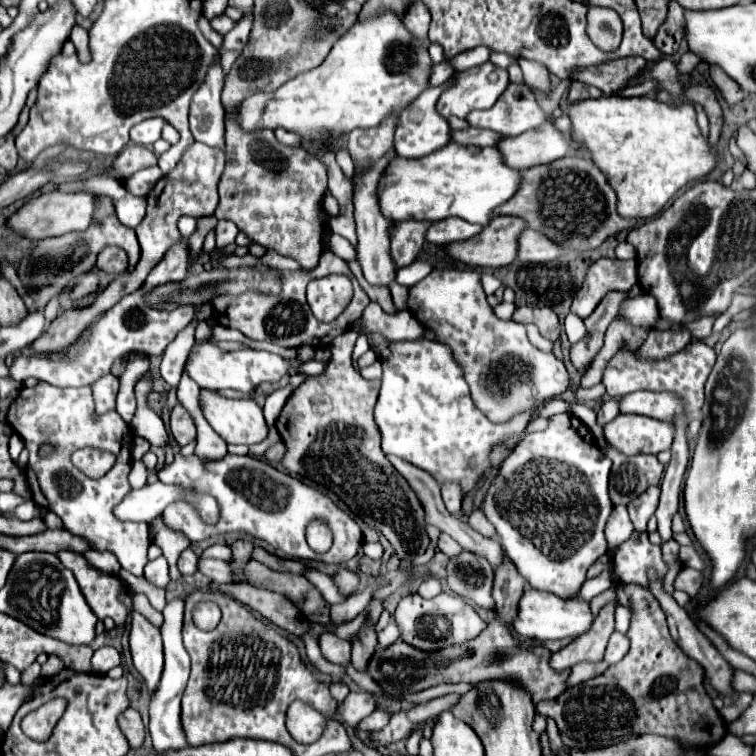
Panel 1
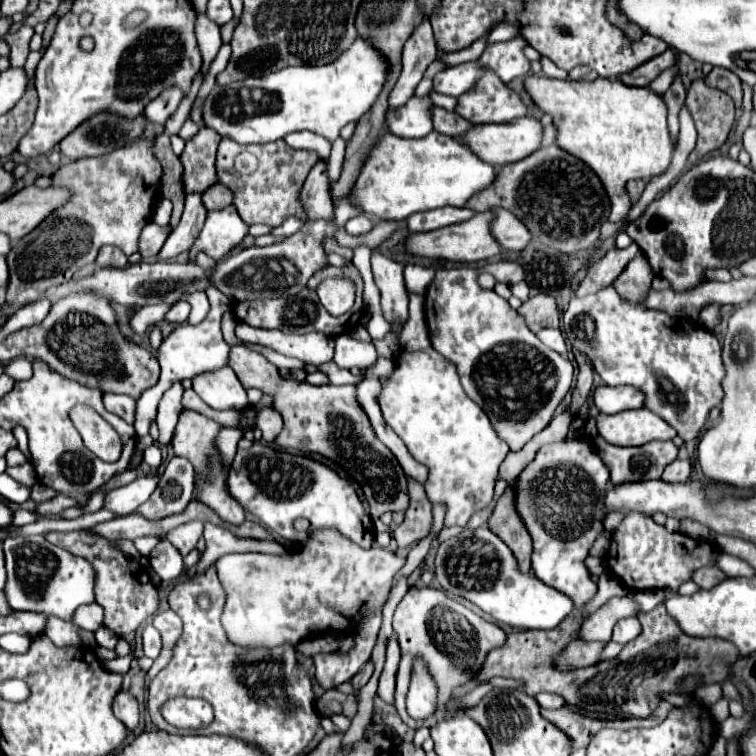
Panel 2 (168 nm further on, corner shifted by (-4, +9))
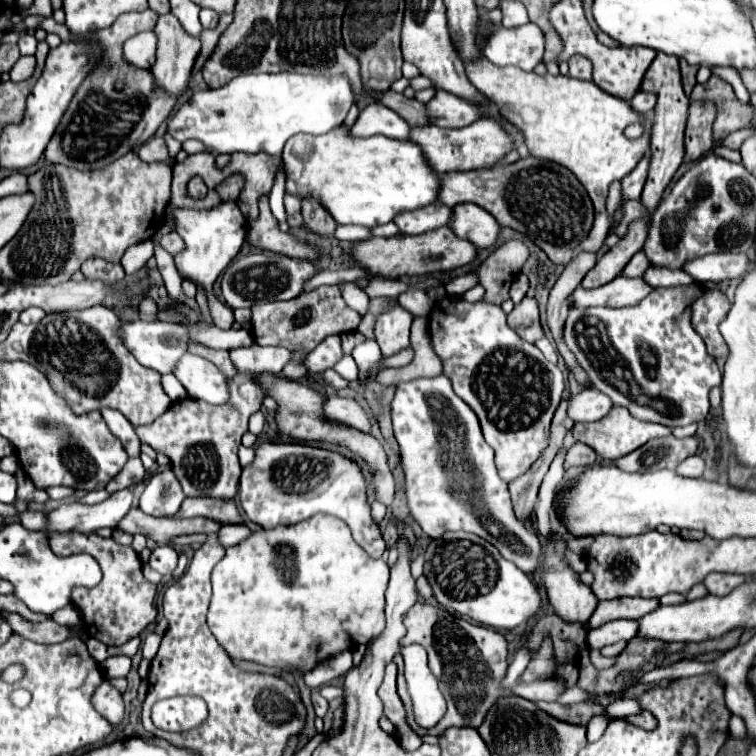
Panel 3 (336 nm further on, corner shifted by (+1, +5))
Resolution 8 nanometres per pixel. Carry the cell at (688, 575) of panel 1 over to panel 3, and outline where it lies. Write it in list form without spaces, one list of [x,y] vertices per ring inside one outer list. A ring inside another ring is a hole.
[[[709,573],[709,577],[705,577],[705,585],[709,589],[709,593],[713,595],[727,595],[731,593],[735,587],[739,587],[741,583],[745,583],[747,577],[745,575],[731,575],[731,573]]]

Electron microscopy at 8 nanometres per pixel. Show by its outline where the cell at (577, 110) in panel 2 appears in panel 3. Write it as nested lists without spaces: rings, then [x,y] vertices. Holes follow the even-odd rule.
[[[479,15],[479,23],[477,23],[477,33],[475,33],[475,45],[477,45],[477,49],[479,49],[479,59],[477,61],[463,61],[463,65],[465,65],[465,71],[467,71],[467,77],[469,77],[469,81],[481,91],[481,93],[485,93],[495,105],[497,105],[497,109],[499,109],[499,115],[505,119],[505,121],[509,121],[511,125],[515,125],[521,133],[523,133],[523,139],[525,139],[525,145],[527,145],[527,149],[529,149],[529,153],[533,155],[533,157],[539,157],[539,159],[549,159],[549,161],[553,161],[553,163],[559,163],[559,165],[563,165],[563,167],[567,167],[579,181],[581,181],[581,185],[587,189],[587,193],[589,193],[589,197],[591,197],[591,201],[593,201],[593,205],[595,205],[595,221],[593,221],[593,227],[591,227],[591,231],[589,231],[589,235],[587,235],[587,239],[585,241],[581,241],[581,245],[577,247],[577,251],[591,251],[591,253],[597,253],[599,249],[601,249],[601,245],[603,245],[603,241],[605,241],[605,237],[607,237],[607,233],[609,233],[609,217],[607,217],[607,209],[605,209],[605,197],[607,197],[607,189],[609,189],[609,185],[611,185],[611,181],[619,181],[619,179],[623,179],[627,173],[631,173],[633,169],[635,169],[635,165],[637,165],[637,161],[647,153],[647,147],[649,147],[649,131],[651,131],[651,127],[647,125],[647,121],[645,121],[645,117],[643,115],[639,115],[639,113],[635,113],[631,107],[629,107],[629,103],[627,101],[621,101],[621,99],[617,99],[617,97],[613,97],[613,95],[609,95],[609,93],[605,93],[605,91],[601,91],[593,81],[581,81],[581,79],[573,79],[573,77],[565,77],[565,75],[537,75],[537,73],[527,73],[527,71],[523,71],[523,69],[519,69],[519,67],[497,67],[497,65],[493,65],[491,61],[487,61],[487,57],[483,55],[483,47],[487,45],[487,41],[489,41],[489,37],[491,37],[491,31],[489,29],[485,29],[483,27],[483,23],[481,23],[481,15]],[[633,121],[645,121],[645,127],[647,127],[647,133],[645,133],[645,137],[641,137],[641,139],[627,139],[625,135],[623,135],[623,129],[625,129],[625,125],[629,125],[629,123],[633,123]]]

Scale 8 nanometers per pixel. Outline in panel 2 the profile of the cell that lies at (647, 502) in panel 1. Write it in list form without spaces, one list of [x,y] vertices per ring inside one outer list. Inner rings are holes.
[[[676,459],[676,461],[672,461],[666,469],[664,469],[664,473],[662,473],[662,477],[660,477],[662,481],[666,481],[666,483],[684,483],[684,481],[688,481],[690,479],[690,461],[688,459]]]

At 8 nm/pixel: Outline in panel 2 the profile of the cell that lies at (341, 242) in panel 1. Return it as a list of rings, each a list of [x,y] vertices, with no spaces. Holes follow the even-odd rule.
[[[366,215],[364,217],[352,217],[344,229],[350,235],[362,235],[362,233],[368,233],[372,229],[372,221]]]

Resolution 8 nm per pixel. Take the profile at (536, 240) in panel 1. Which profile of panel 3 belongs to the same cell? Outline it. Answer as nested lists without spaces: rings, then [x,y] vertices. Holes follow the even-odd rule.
[[[461,203],[453,207],[453,217],[447,225],[457,237],[471,241],[477,247],[489,247],[499,235],[499,225],[491,213],[485,213],[479,205]]]

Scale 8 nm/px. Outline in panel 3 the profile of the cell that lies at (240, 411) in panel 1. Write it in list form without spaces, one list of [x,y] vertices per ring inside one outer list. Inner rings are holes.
[[[185,353],[177,361],[173,375],[181,381],[181,385],[187,389],[187,395],[193,399],[203,399],[213,405],[221,405],[227,401],[225,375],[203,357]]]

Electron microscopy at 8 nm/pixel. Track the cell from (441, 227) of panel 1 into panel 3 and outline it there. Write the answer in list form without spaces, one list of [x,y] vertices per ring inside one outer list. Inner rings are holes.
[[[431,203],[431,205],[425,205],[421,209],[401,211],[393,219],[393,223],[405,235],[421,235],[425,231],[431,231],[431,229],[447,225],[449,217],[451,217],[451,209],[449,207],[439,205],[439,203]]]

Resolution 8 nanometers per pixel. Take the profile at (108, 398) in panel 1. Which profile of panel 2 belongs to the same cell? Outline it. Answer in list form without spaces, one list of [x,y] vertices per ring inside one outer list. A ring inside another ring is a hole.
[[[106,393],[104,395],[104,407],[124,421],[134,421],[134,399],[128,395],[116,395],[116,393]]]

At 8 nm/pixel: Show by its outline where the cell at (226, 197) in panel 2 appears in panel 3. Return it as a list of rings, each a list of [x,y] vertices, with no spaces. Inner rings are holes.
[[[233,173],[221,183],[221,187],[217,187],[217,193],[221,195],[221,201],[237,201],[243,185],[245,185],[245,177],[241,173]]]

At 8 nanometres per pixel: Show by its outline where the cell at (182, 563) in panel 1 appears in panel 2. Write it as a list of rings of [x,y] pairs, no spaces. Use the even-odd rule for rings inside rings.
[[[202,521],[184,523],[168,533],[168,541],[182,553],[182,557],[186,557],[196,547],[198,539],[202,537],[202,529],[204,529]]]

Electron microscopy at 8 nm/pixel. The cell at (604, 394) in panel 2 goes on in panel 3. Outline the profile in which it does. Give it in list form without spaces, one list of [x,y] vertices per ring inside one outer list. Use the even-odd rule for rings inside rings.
[[[583,389],[581,393],[573,395],[567,399],[567,415],[575,423],[589,423],[589,421],[599,421],[609,413],[613,407],[613,401],[605,397],[605,393],[597,389]]]

